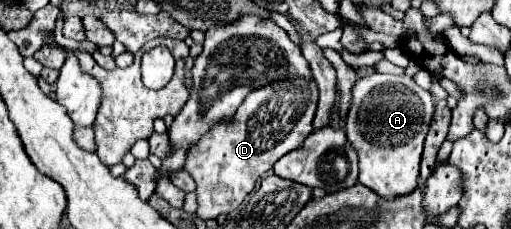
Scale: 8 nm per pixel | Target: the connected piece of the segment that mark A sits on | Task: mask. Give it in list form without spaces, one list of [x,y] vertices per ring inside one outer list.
[[[410,61],[404,75],[372,73],[356,81],[344,131],[360,159],[358,181],[382,197],[398,197],[416,189],[424,137],[434,117],[434,101],[428,91],[418,87],[412,75],[420,69]]]

